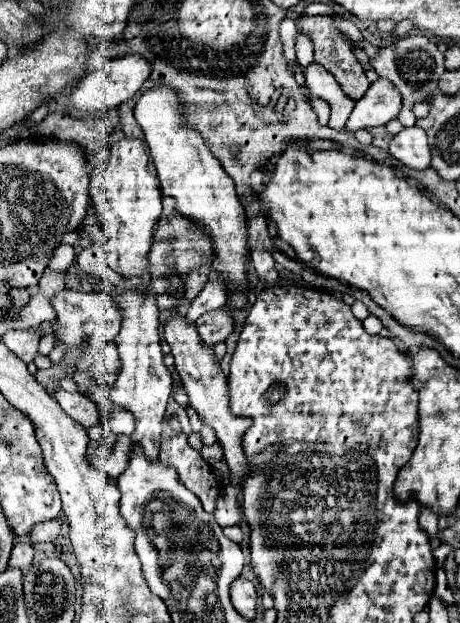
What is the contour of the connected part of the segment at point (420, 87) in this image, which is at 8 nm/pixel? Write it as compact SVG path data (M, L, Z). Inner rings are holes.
M412 34L396 42L396 46L386 46L380 50L376 58L370 60L372 68L378 72L380 78L388 78L402 94L402 110L398 114L398 120L402 126L414 126L416 116L412 112L416 102L424 102L430 92L438 88L438 80L444 74L444 56L436 48L436 44L426 34Z

